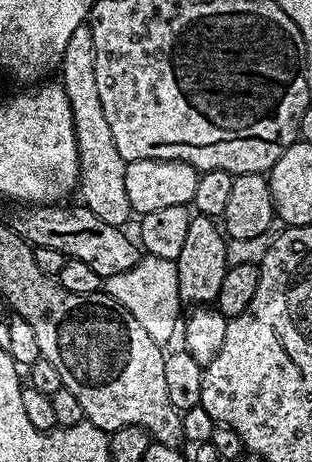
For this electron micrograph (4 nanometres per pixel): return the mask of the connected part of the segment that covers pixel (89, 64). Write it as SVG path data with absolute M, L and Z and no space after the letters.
M82 23L72 30L72 38L68 38L68 46L64 46L60 65L60 83L68 94L68 103L72 106L72 122L76 126L76 146L78 147L78 186L77 195L82 195L81 203L96 218L108 222L112 226L122 228L125 220L132 216L128 202L128 190L124 187L124 174L127 160L120 158L120 150L116 150L116 142L112 142L112 129L108 127L108 118L104 118L104 106L100 106L100 93L96 91L96 46L92 42L92 30L89 23Z

